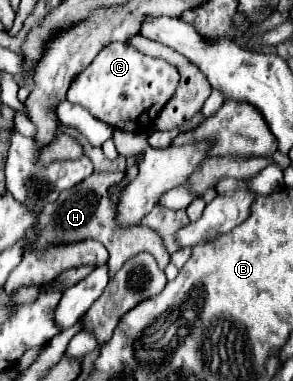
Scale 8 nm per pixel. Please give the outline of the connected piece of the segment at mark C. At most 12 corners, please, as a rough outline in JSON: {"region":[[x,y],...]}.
{"region":[[106,46],[66,92],[112,128],[140,132],[180,74]]}

